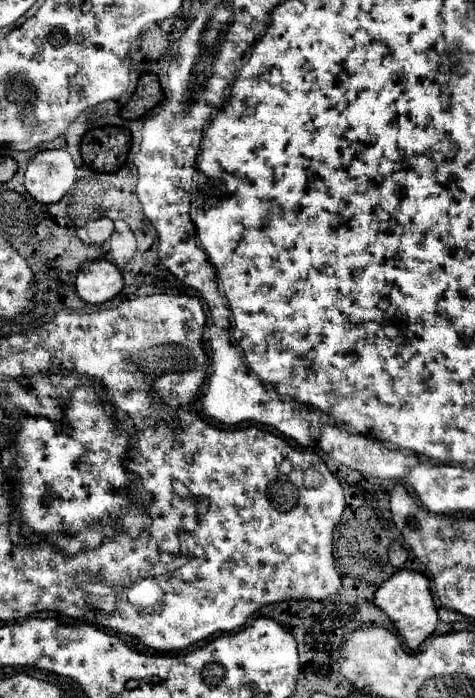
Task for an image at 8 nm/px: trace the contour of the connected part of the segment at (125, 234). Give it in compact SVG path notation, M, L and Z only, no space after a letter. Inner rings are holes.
M123 220L115 222L115 232L113 232L109 244L111 244L111 256L113 256L111 262L117 268L123 268L133 258L133 254L137 250L135 236L133 236L131 228Z

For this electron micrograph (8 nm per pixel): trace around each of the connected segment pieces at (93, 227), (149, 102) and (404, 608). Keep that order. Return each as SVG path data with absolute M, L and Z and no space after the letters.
M99 218L99 220L87 222L83 228L79 228L77 236L85 244L103 244L105 240L109 240L111 232L113 232L113 220Z
M141 74L131 100L121 108L121 118L137 120L143 118L163 100L163 90L155 74Z
M399 570L389 580L385 580L377 588L377 592L373 596L373 604L379 606L389 616L389 620L397 628L399 636L405 640L405 644L411 650L417 650L419 644L425 638L429 638L439 624L437 608L435 608L431 590L429 590L429 580L421 572L415 572L415 570Z

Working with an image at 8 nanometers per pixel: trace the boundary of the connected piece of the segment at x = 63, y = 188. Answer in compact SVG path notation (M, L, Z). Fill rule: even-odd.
M41 150L25 170L25 188L41 204L59 202L75 182L75 164L67 150Z

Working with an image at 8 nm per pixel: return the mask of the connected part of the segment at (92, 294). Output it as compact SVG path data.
M107 260L85 262L77 274L77 296L87 304L103 304L123 288L121 272Z

